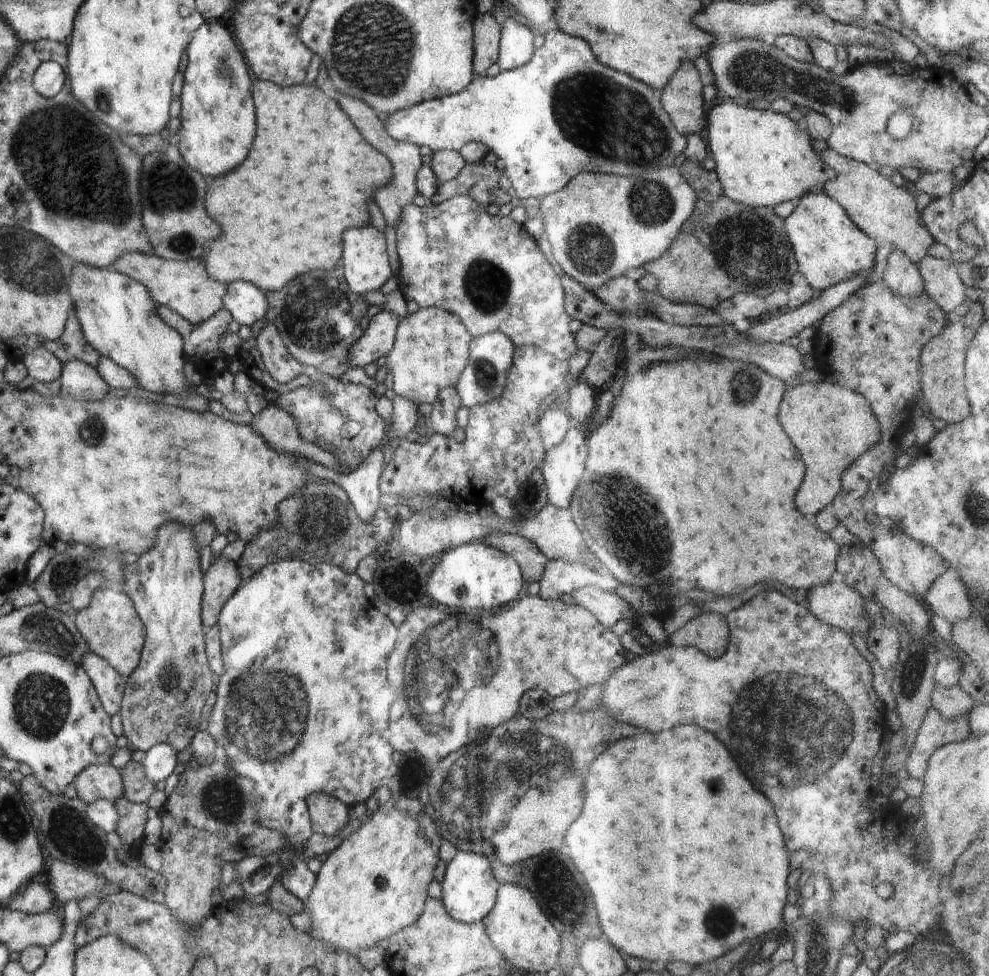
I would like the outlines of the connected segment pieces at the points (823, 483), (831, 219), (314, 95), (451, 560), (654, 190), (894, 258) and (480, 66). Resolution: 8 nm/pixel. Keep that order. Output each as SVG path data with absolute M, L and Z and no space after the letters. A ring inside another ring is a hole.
M828 379L786 390L778 420L806 464L806 478L796 494L796 508L806 516L818 514L833 502L846 468L880 440L880 424L870 403L861 394Z
M822 190L808 192L795 202L794 211L784 222L784 229L795 252L797 271L804 275L816 295L850 276L873 270L878 244L866 236L844 208Z
M256 80L252 86L252 98L254 98L254 106L256 106L256 138L252 144L252 150L248 154L248 158L232 172L228 172L226 176L214 178L212 180L212 190L208 184L208 196L206 196L206 210L208 214L222 226L222 236L216 240L214 248L207 248L205 253L205 264L208 275L226 286L235 281L245 281L254 284L264 293L267 291L278 291L282 286L286 286L292 278L310 272L310 270L332 270L342 256L342 234L348 228L360 228L366 226L370 220L370 212L368 212L368 202L372 200L374 192L378 188L382 188L384 184L392 181L393 169L391 163L378 152L374 150L356 130L356 126L350 122L350 118L342 112L342 108L328 98L322 90L314 88L314 86L288 86L288 88L278 88L272 82L262 82Z
M479 541L462 544L440 554L440 562L428 582L428 594L432 596L432 600L450 606L451 615L459 613L456 606L479 608L479 611L500 608L508 602L518 600L524 589L525 582L516 560L500 549L486 546Z
M675 165L650 168L640 175L624 178L582 172L559 192L544 196L538 216L543 221L544 238L552 247L552 260L564 269L565 275L594 292L594 289L600 289L608 282L626 276L629 271L662 257L662 252L666 252L678 236L684 220L694 212L696 198L694 190Z
M894 249L887 258L883 281L896 296L904 298L914 298L924 291L924 281L917 263L898 249Z
M478 13L472 21L474 42L474 73L483 74L496 63L499 57L499 42L501 39L501 18L495 18L492 13Z

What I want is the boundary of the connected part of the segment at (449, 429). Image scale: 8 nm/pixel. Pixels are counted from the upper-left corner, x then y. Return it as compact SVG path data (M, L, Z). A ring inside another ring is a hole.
M454 387L443 389L431 406L429 425L435 433L452 437L457 428L457 412L461 401Z

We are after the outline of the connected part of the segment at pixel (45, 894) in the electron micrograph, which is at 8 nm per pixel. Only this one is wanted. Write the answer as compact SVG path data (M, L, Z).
M37 883L16 895L6 905L10 910L34 915L53 910L56 904L54 893L52 894L44 885Z

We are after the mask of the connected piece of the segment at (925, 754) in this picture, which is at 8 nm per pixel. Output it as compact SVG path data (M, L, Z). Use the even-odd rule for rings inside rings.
M930 707L920 728L914 744L911 745L910 754L904 764L910 778L920 780L928 770L930 756L941 746L950 742L964 740L970 736L968 716L958 718L944 718L940 712Z

